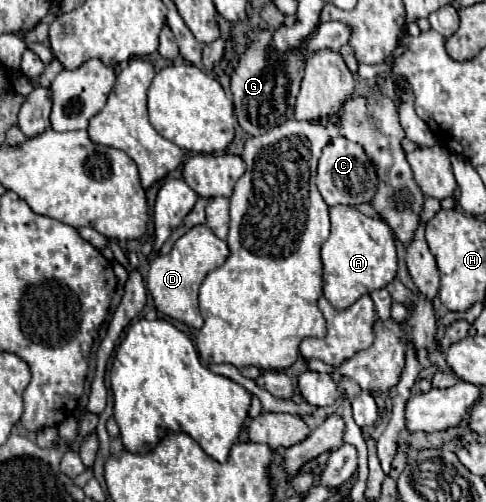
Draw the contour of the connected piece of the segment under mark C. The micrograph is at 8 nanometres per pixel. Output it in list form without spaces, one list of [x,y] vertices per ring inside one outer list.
[[[333,137],[331,145],[323,149],[323,155],[319,159],[319,169],[317,169],[317,189],[323,195],[327,205],[361,205],[361,203],[371,203],[379,187],[379,177],[377,177],[377,167],[373,161],[367,157],[365,149],[357,143],[347,141],[345,137]]]

